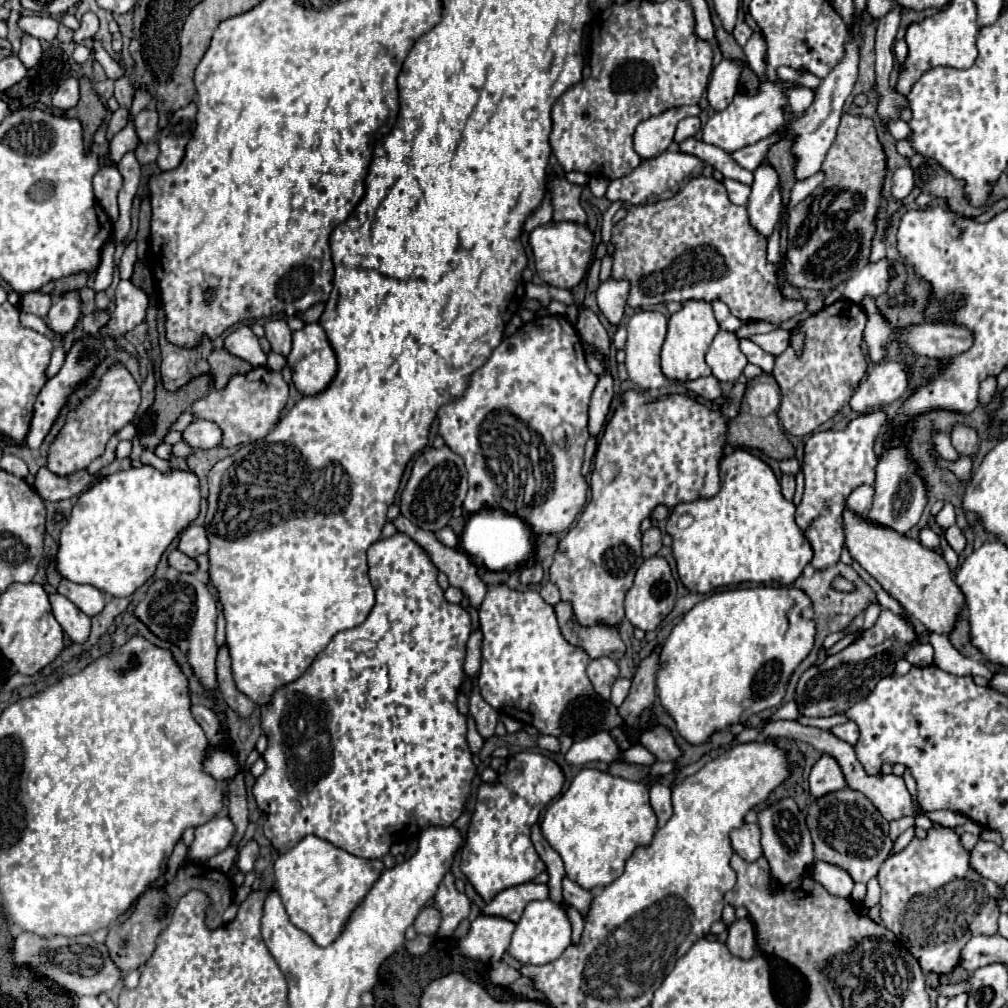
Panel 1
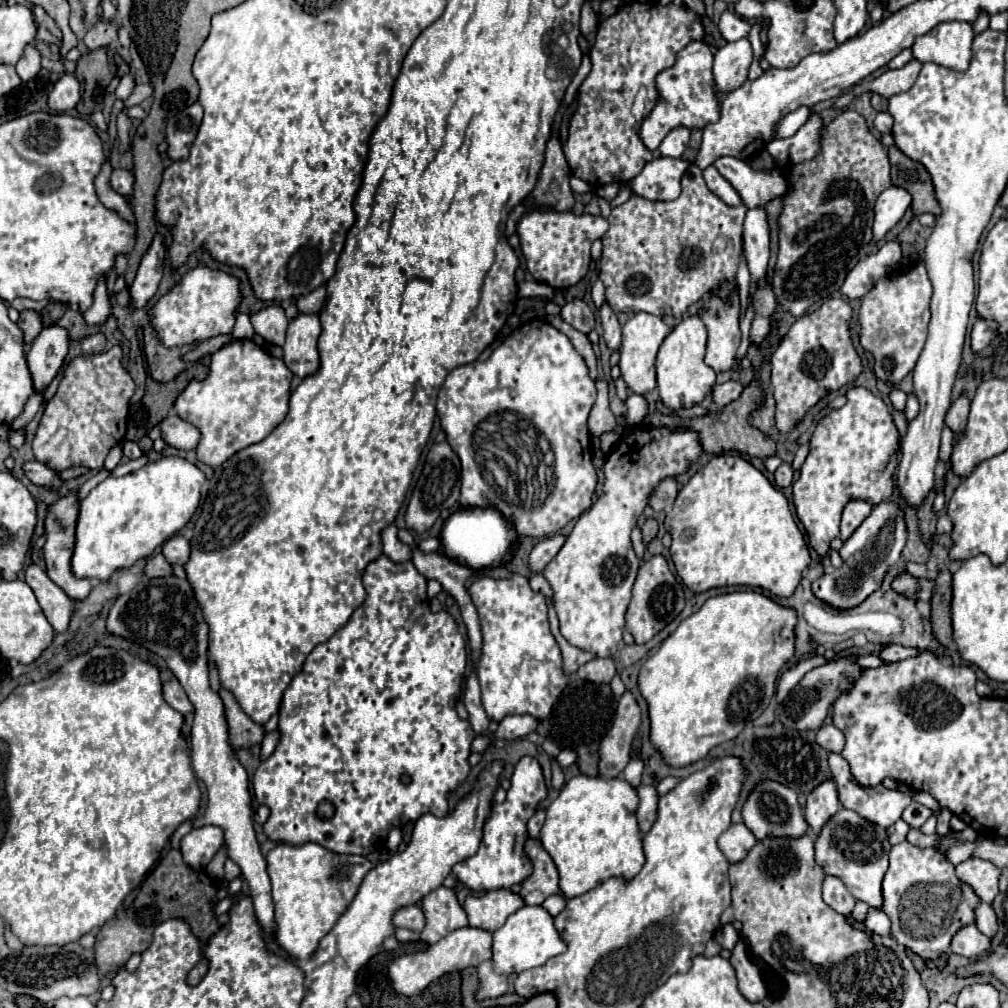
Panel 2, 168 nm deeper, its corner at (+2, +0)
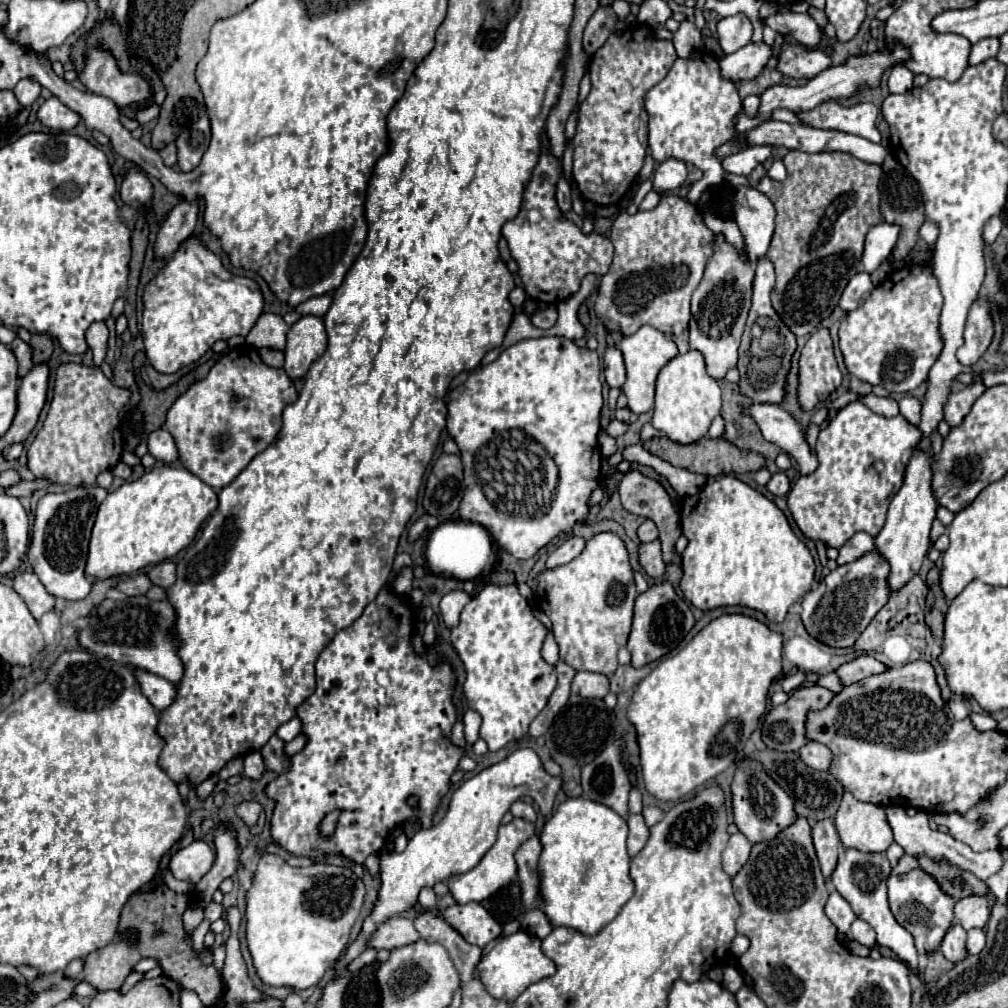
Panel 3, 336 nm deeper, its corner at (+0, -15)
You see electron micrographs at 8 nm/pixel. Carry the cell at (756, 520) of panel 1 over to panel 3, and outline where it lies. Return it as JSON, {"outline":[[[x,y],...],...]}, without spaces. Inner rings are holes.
{"outline":[[[734,475],[708,481],[696,497],[696,505],[692,509],[684,507],[686,513],[682,517],[682,535],[688,539],[688,547],[682,553],[680,579],[684,597],[702,611],[724,605],[744,605],[762,611],[774,623],[782,623],[790,605],[800,601],[814,581],[814,559],[808,547],[792,533],[786,515],[770,499]]]}

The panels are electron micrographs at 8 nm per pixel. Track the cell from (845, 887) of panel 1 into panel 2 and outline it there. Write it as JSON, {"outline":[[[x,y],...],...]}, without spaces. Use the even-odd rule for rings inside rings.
{"outline":[[[826,876],[824,878],[822,898],[830,908],[840,912],[842,916],[850,916],[850,912],[852,912],[852,908],[856,904],[854,896],[848,892],[848,888],[844,888],[842,880],[836,880],[836,876]]]}

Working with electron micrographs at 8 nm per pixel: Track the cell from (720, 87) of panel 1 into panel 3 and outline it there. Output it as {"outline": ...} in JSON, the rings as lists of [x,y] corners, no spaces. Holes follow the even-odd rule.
{"outline":[[[748,43],[742,49],[738,49],[736,53],[726,55],[720,61],[722,77],[730,79],[734,83],[752,81],[756,75],[762,73],[762,69],[764,69],[766,61],[770,59],[770,55],[772,55],[772,51],[766,43],[762,43],[762,45]]]}

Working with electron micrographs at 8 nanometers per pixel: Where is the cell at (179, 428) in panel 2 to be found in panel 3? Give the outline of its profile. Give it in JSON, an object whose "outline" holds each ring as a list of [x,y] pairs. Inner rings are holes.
{"outline":[[[164,427],[150,433],[150,437],[148,437],[148,453],[154,455],[158,461],[164,461],[164,463],[174,463],[180,457],[178,447],[174,443],[174,437]]]}

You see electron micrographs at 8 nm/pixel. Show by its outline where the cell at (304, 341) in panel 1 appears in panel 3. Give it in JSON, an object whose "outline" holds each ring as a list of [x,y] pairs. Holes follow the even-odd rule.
{"outline":[[[302,317],[288,331],[284,371],[290,379],[304,379],[310,365],[326,351],[326,329],[318,317]]]}

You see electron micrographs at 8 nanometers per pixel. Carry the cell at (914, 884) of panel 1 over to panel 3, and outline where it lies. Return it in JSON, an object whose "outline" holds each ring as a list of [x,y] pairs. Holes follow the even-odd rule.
{"outline":[[[912,869],[904,875],[890,875],[888,879],[888,901],[892,915],[896,921],[914,937],[914,945],[918,949],[918,955],[928,955],[940,949],[940,943],[950,931],[950,927],[956,923],[954,919],[954,899],[938,887],[938,881],[932,875],[926,875],[926,871]]]}

